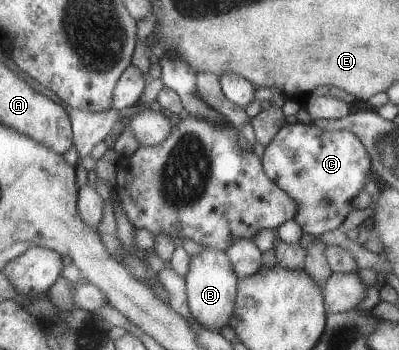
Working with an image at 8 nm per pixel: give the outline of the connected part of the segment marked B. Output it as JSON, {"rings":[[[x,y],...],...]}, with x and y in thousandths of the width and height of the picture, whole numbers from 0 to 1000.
{"rings":[[[509,703],[504,723],[484,729],[474,751],[474,780],[466,786],[466,834],[471,874],[489,914],[554,954],[574,931],[574,911],[589,889],[596,800],[566,717]]]}

